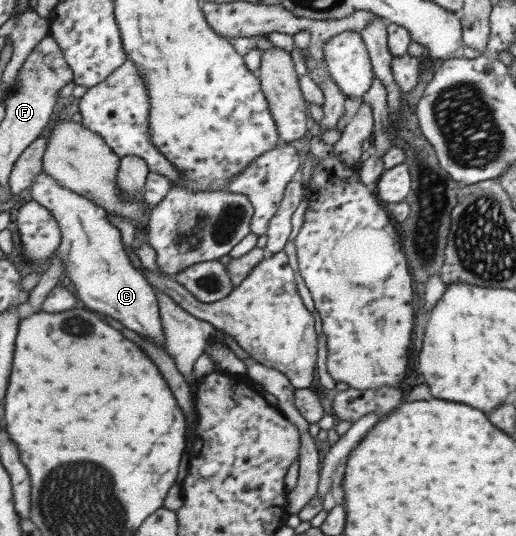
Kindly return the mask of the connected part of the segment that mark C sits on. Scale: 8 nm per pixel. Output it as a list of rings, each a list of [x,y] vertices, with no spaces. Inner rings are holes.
[[[44,171],[33,179],[29,187],[32,201],[45,207],[59,225],[61,242],[56,253],[63,263],[64,275],[74,285],[76,297],[88,310],[100,316],[109,315],[126,329],[134,331],[165,350],[164,334],[158,304],[152,286],[130,262],[122,249],[120,233],[106,220],[106,211],[98,204],[60,187]]]

